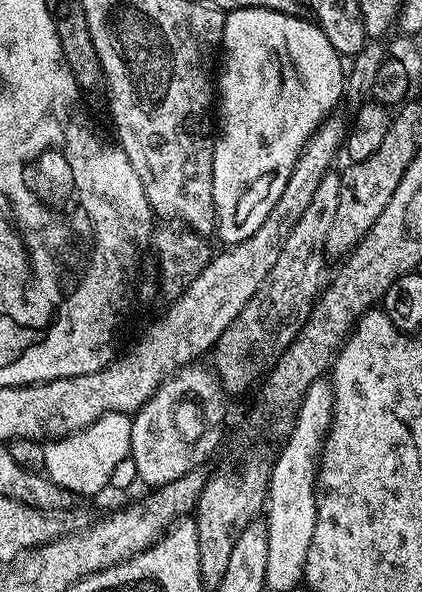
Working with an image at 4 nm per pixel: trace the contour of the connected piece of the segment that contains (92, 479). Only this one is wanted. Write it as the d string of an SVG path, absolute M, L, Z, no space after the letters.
M107 412L81 432L51 441L45 447L44 472L58 486L76 493L77 497L92 496L109 487L114 466L130 456L130 430L132 416L127 412Z

